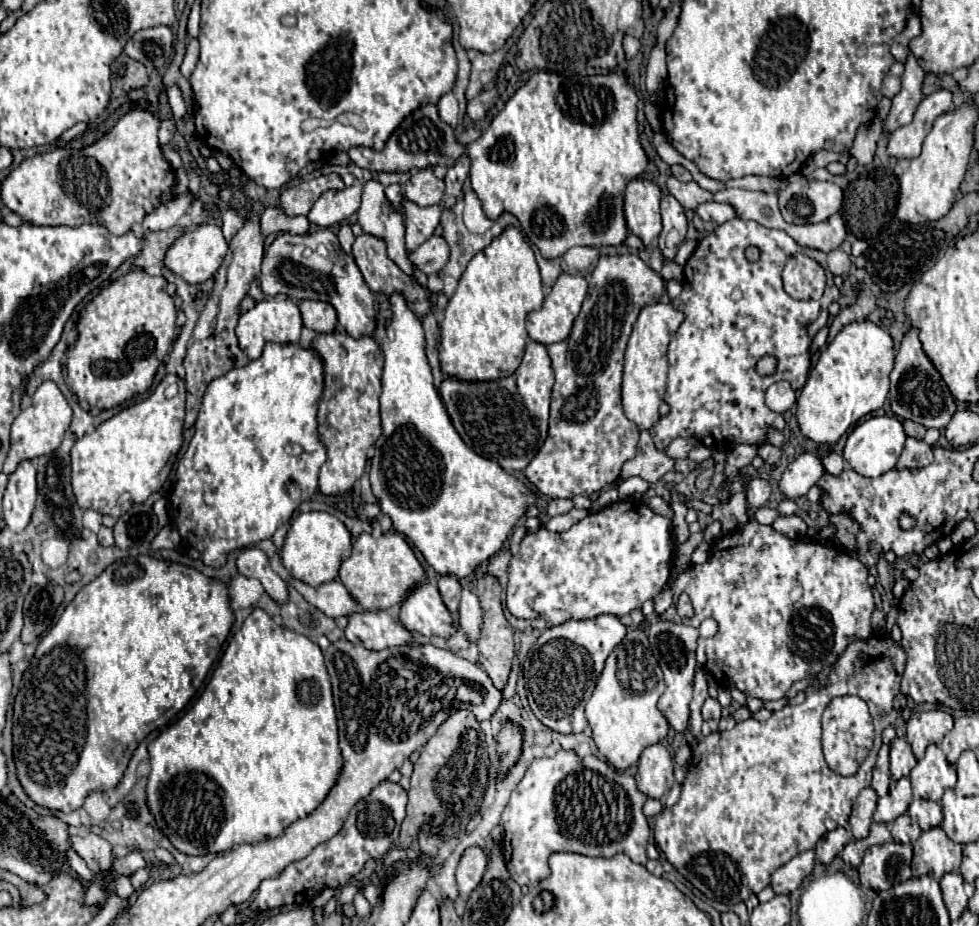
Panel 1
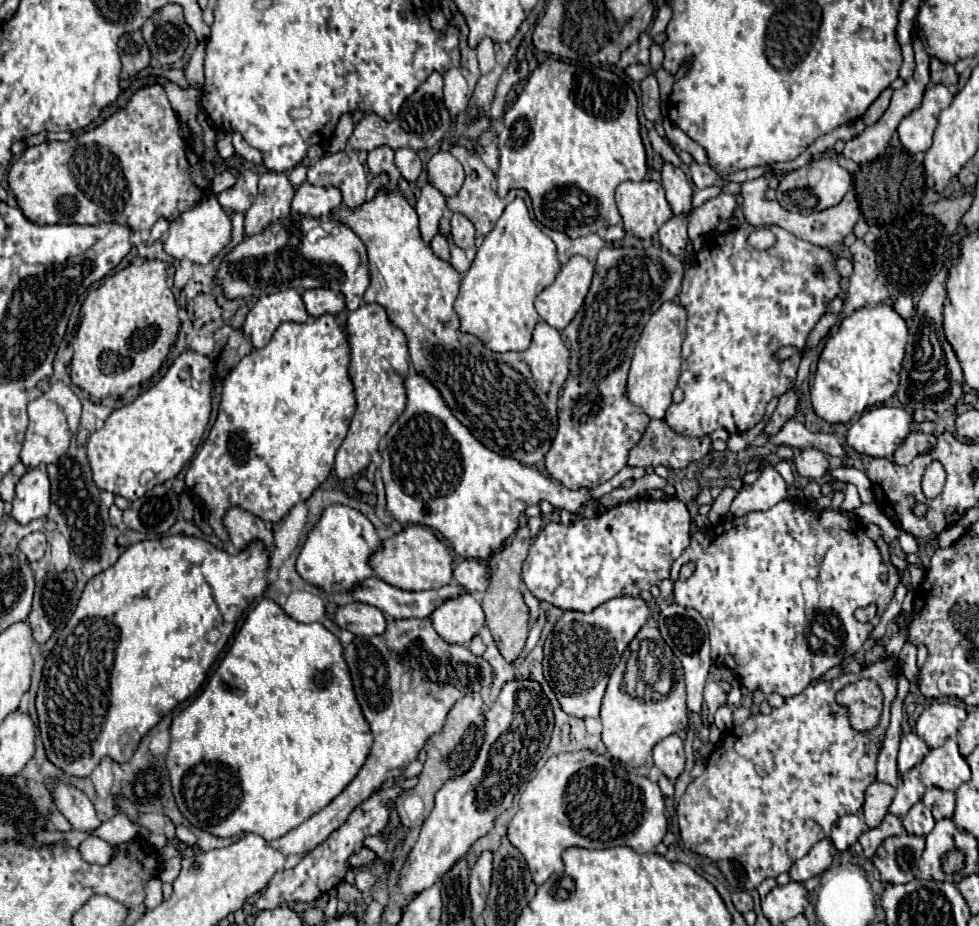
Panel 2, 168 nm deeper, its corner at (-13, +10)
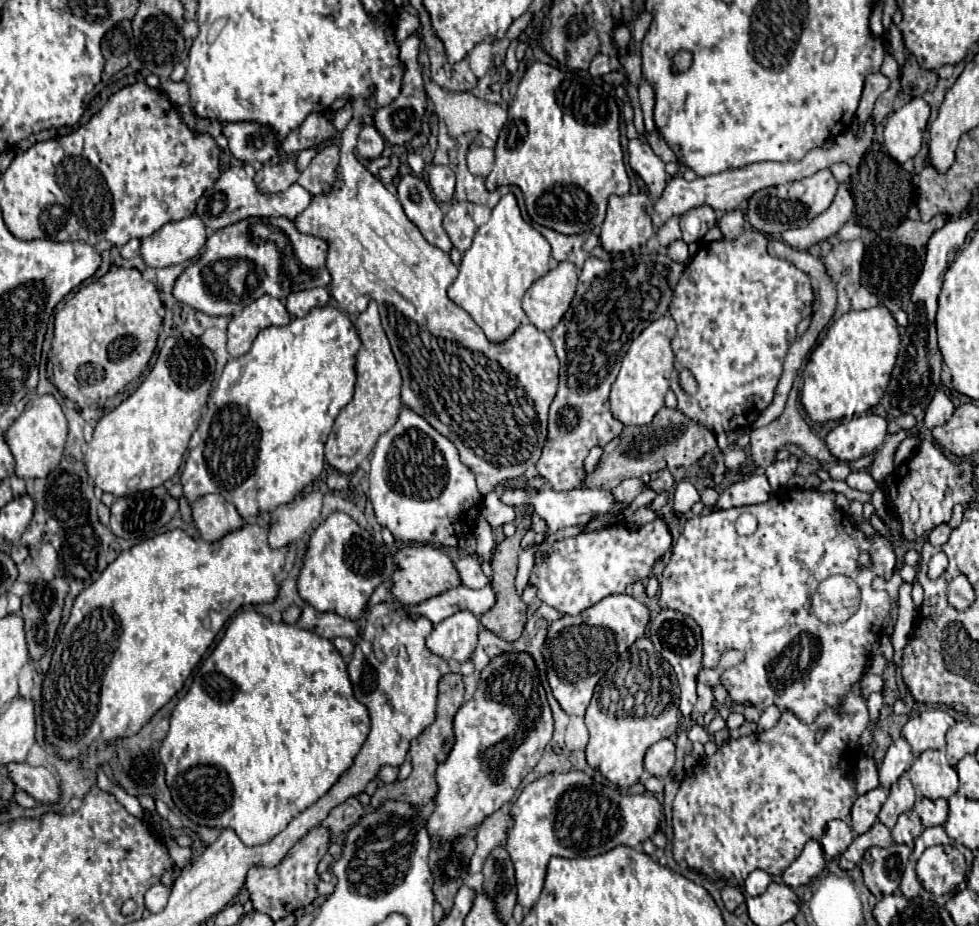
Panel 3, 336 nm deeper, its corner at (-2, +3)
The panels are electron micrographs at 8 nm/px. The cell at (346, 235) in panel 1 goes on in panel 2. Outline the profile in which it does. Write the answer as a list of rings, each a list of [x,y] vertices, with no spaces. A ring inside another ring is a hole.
[[[341,150],[337,154],[323,156],[309,166],[307,182],[315,186],[335,186],[343,192],[343,198],[351,208],[363,204],[367,188],[367,172],[357,160],[357,150]]]

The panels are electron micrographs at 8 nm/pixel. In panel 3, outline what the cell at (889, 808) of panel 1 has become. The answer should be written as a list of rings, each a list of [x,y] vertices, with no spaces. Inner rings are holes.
[[[904,773],[892,787],[890,787],[890,793],[888,793],[888,799],[886,803],[882,805],[882,811],[878,815],[880,823],[884,823],[888,829],[892,829],[896,825],[896,819],[900,813],[906,813],[912,809],[916,801],[916,795],[914,795],[914,787],[908,779],[908,775]]]

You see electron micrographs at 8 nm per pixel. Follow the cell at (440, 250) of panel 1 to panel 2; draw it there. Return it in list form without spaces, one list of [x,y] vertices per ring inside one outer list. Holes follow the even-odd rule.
[[[455,212],[453,218],[451,218],[451,236],[453,236],[455,244],[463,250],[469,248],[469,246],[475,246],[475,226],[473,226],[473,222],[465,214]]]

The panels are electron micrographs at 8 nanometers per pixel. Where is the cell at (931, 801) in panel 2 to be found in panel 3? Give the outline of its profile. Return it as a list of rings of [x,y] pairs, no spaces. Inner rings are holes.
[[[918,799],[916,805],[914,805],[914,811],[920,815],[922,819],[922,825],[924,827],[934,827],[934,825],[942,825],[948,817],[948,803],[946,799]]]

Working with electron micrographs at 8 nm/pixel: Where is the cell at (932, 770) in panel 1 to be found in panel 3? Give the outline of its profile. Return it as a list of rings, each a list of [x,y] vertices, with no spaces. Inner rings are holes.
[[[944,749],[924,751],[908,769],[908,777],[920,797],[948,799],[958,789],[956,769],[946,761]]]

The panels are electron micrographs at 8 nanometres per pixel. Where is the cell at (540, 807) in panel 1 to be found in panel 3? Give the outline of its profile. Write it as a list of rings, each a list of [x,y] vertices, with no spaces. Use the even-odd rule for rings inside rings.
[[[568,771],[568,773],[548,773],[534,783],[526,785],[520,797],[516,799],[512,807],[512,827],[508,829],[506,839],[506,851],[510,853],[510,859],[516,869],[516,885],[518,885],[518,903],[526,909],[530,909],[544,887],[546,869],[550,857],[594,857],[608,853],[614,847],[626,845],[626,847],[638,847],[646,839],[650,839],[660,821],[660,803],[654,795],[626,795],[614,785],[602,785],[594,781],[584,771]]]

